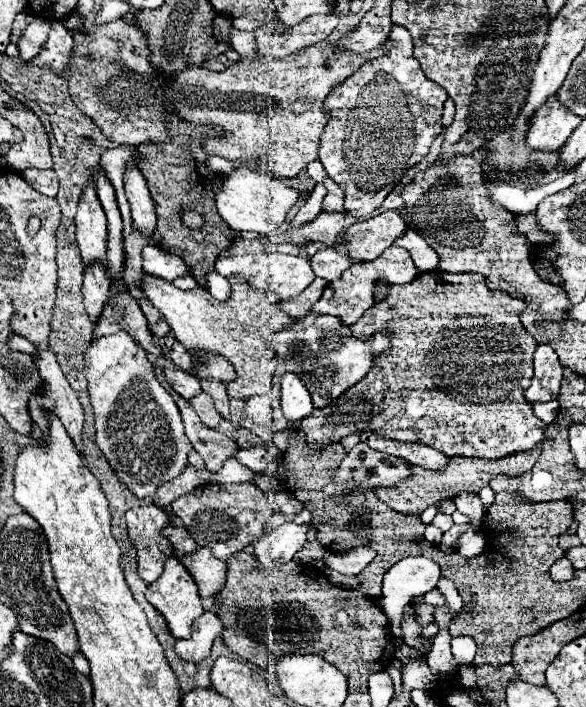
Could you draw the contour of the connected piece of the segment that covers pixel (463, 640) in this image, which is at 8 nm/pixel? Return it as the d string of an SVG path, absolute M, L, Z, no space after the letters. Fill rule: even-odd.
M452 637L452 655L458 665L470 665L476 655L476 643L472 637Z

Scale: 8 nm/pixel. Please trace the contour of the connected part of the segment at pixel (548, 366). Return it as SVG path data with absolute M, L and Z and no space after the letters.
M540 343L534 353L534 377L532 385L524 391L524 397L528 403L540 403L540 401L554 401L560 391L562 381L562 365L558 363L556 351Z

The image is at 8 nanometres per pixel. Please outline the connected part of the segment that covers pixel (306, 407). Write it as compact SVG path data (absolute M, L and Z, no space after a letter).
M284 373L280 377L280 387L282 387L282 413L288 421L300 421L312 413L314 409L312 397L296 375Z

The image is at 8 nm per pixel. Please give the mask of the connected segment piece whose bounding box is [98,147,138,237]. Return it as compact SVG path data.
M120 147L120 149L102 149L100 151L100 169L104 171L104 175L108 175L114 191L116 191L116 201L118 201L118 209L122 213L122 221L124 221L124 237L130 235L132 231L132 219L130 219L130 205L124 197L124 185L122 185L122 173L126 165L134 165L136 161L136 147Z

